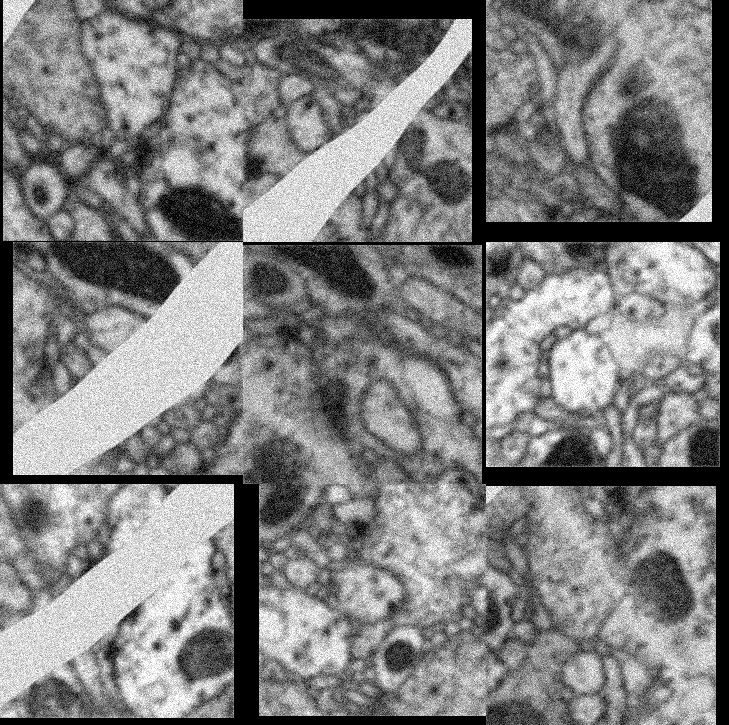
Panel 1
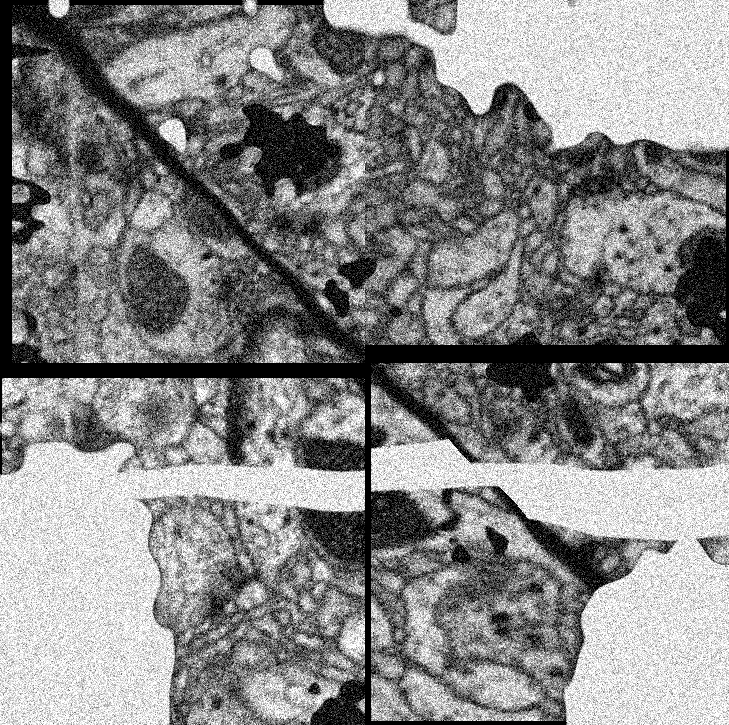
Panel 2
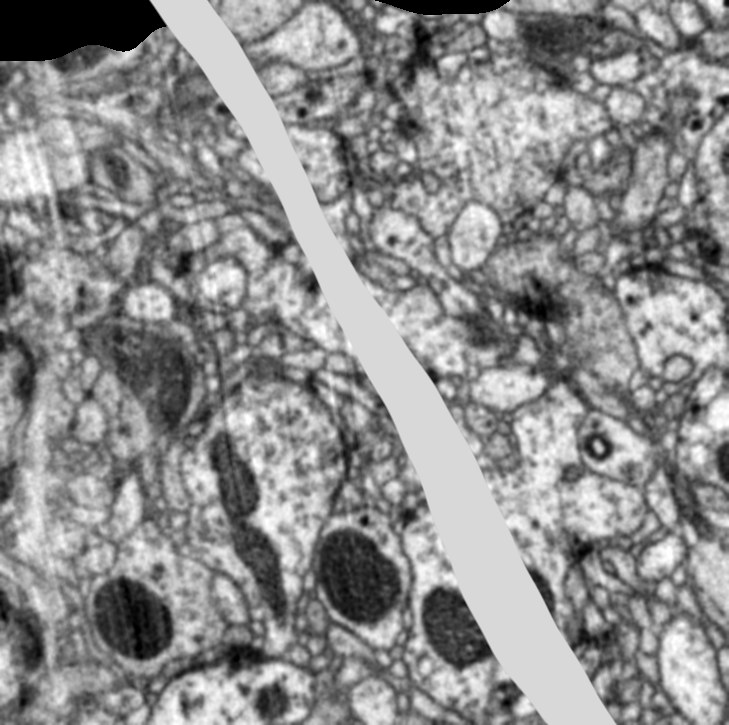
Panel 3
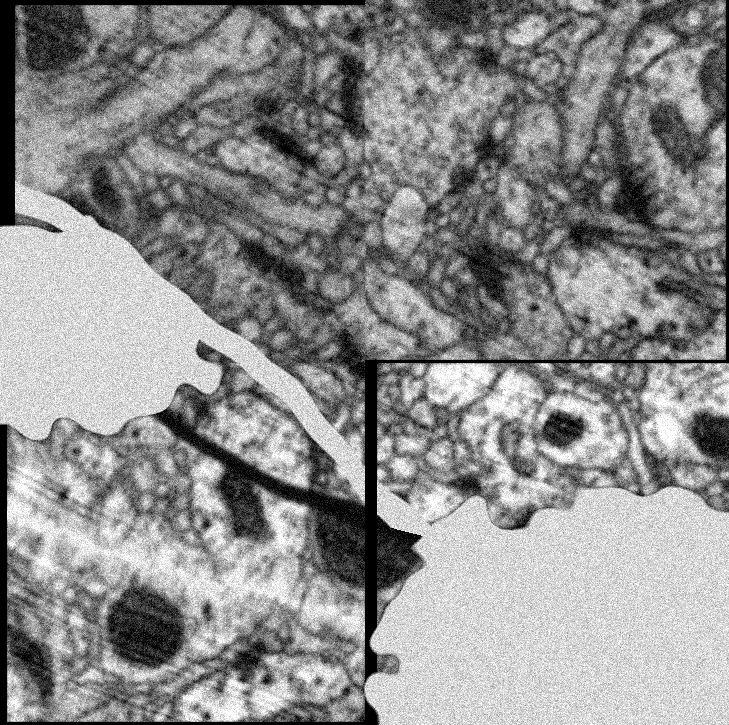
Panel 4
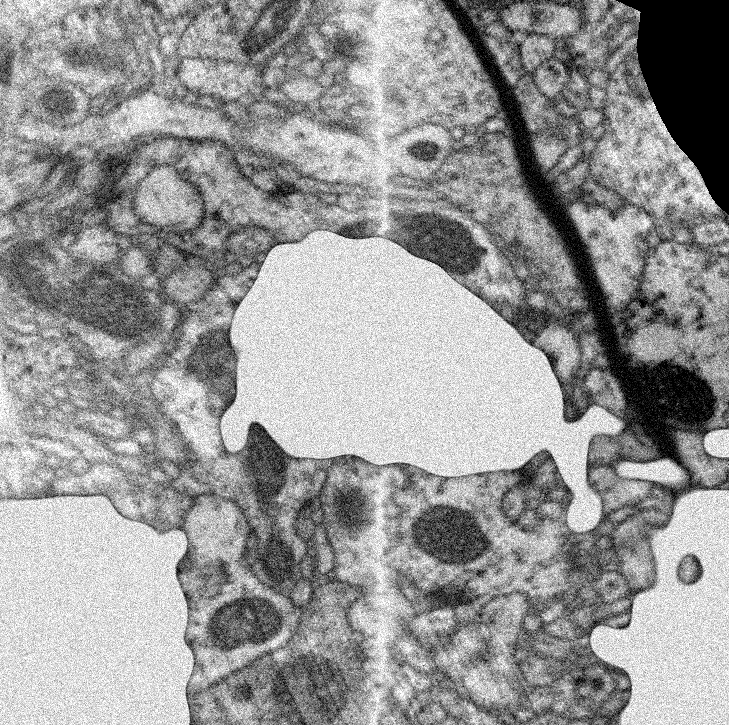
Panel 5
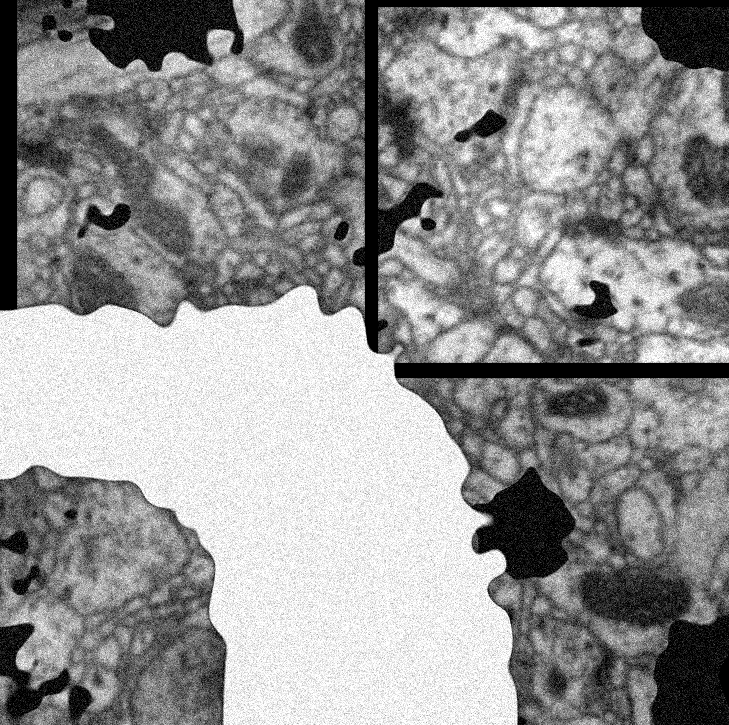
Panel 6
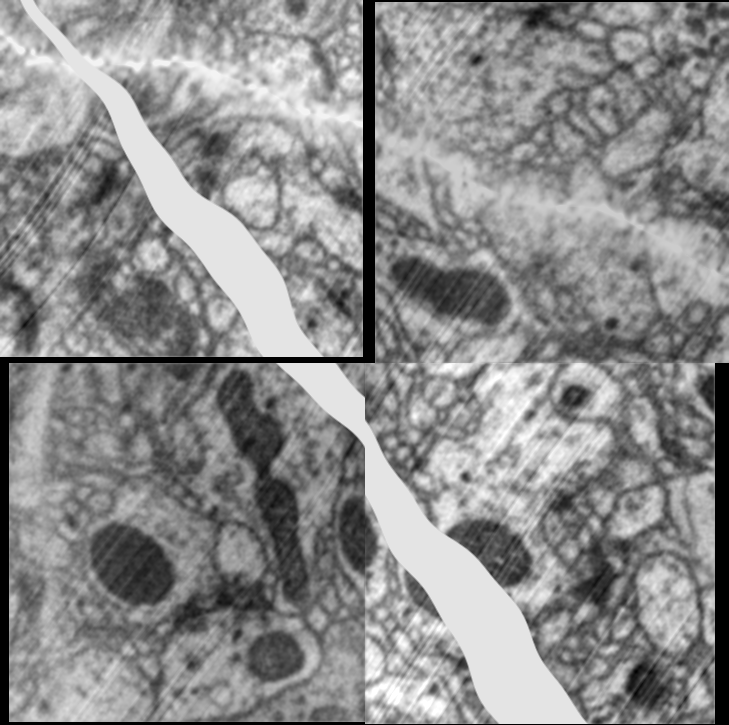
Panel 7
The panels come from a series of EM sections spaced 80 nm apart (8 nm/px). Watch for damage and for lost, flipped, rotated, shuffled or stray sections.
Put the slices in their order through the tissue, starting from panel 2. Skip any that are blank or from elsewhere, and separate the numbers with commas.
2, 6, 4, 3, 7, 5, 1

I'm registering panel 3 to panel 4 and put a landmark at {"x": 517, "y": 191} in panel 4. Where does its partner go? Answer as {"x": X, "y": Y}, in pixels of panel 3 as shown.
{"x": 589, "y": 221}

